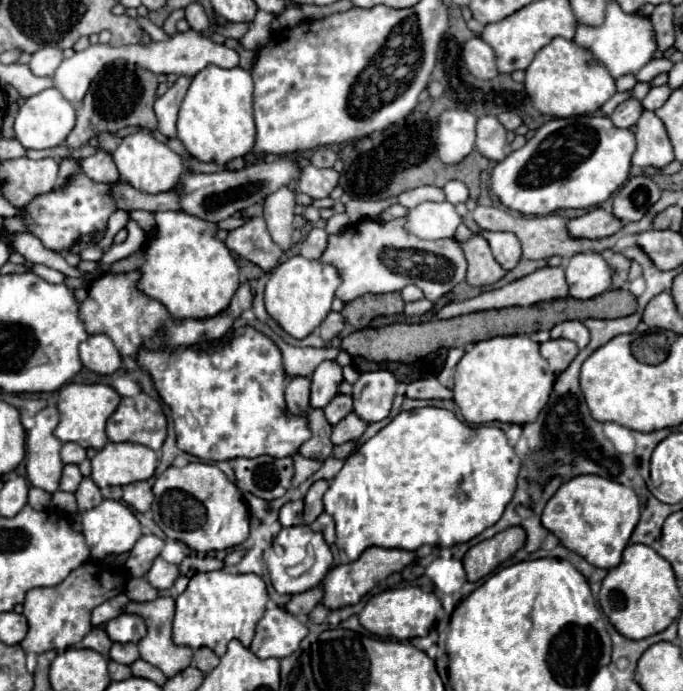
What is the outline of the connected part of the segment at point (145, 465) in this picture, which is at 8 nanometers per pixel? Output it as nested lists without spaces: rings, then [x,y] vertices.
[[[107,443],[91,459],[91,479],[99,487],[147,481],[157,467],[157,453],[135,443]]]

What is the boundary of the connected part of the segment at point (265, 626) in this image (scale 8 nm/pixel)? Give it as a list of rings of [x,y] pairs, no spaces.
[[[271,607],[257,623],[255,639],[249,649],[259,659],[269,659],[269,657],[283,659],[299,647],[305,635],[307,627],[301,621],[297,621],[297,617],[293,617],[281,607]]]

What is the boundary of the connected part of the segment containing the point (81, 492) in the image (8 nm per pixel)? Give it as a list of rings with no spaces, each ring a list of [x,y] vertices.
[[[85,477],[85,479],[81,481],[79,489],[75,491],[75,497],[77,497],[77,507],[79,507],[79,513],[89,511],[89,509],[97,507],[97,505],[103,501],[99,487],[97,487],[97,485],[95,485],[89,477]]]

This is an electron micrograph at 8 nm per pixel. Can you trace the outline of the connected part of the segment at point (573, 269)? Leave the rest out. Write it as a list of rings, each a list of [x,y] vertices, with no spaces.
[[[579,253],[565,267],[569,295],[575,299],[591,299],[611,289],[611,269],[599,253]]]

